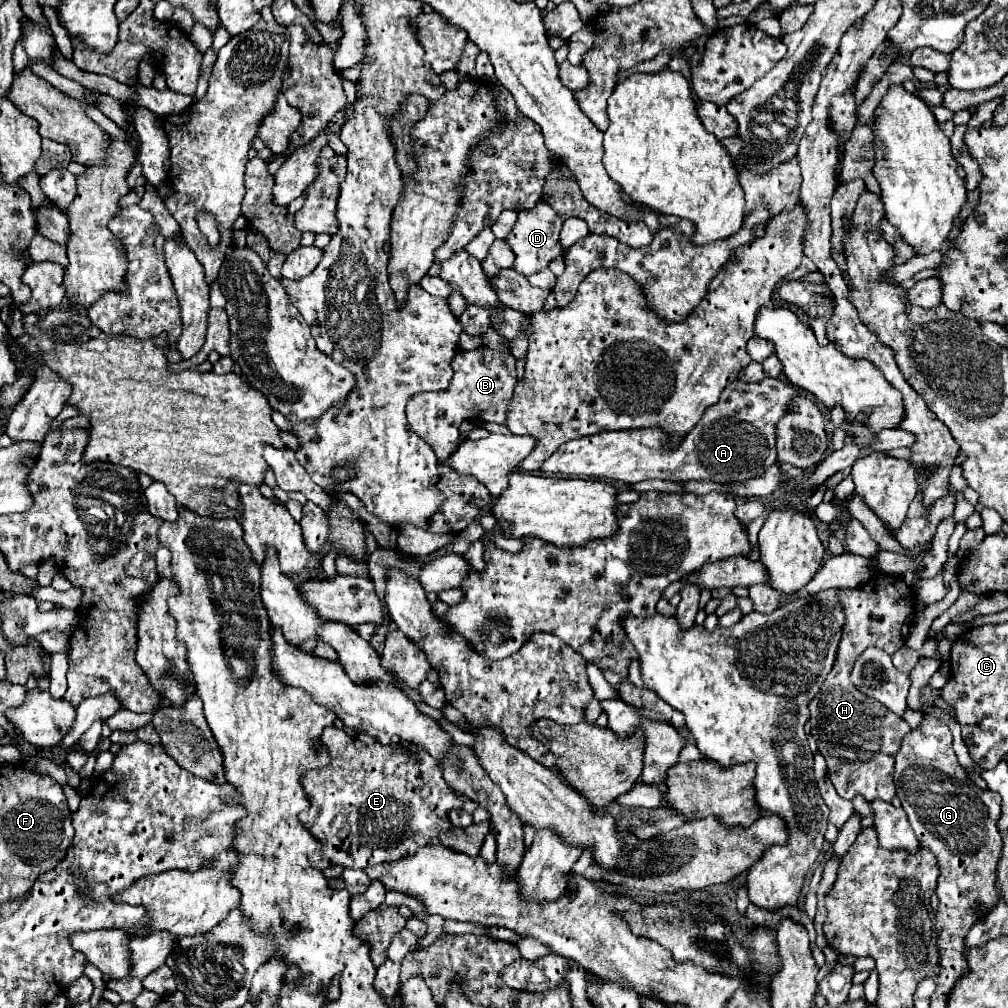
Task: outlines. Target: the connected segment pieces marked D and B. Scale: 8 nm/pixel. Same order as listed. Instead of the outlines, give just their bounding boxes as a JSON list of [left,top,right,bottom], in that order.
[[505,201,565,275],[407,347,517,463]]

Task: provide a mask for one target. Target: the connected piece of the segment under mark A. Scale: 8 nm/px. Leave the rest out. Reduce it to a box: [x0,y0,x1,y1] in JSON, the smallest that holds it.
[541,377,799,483]

